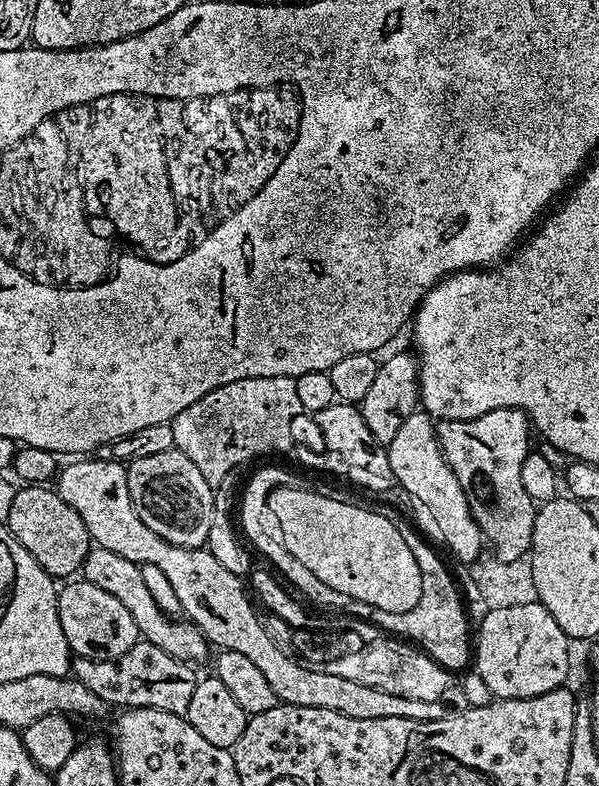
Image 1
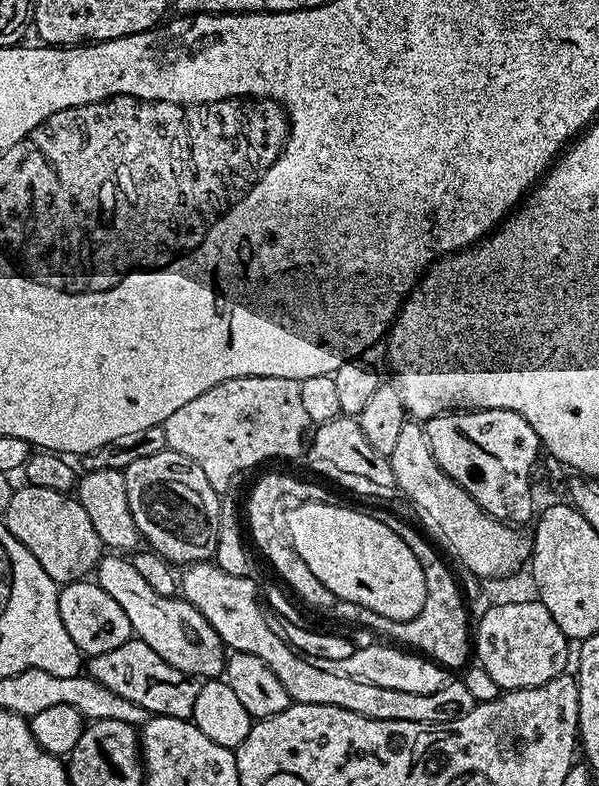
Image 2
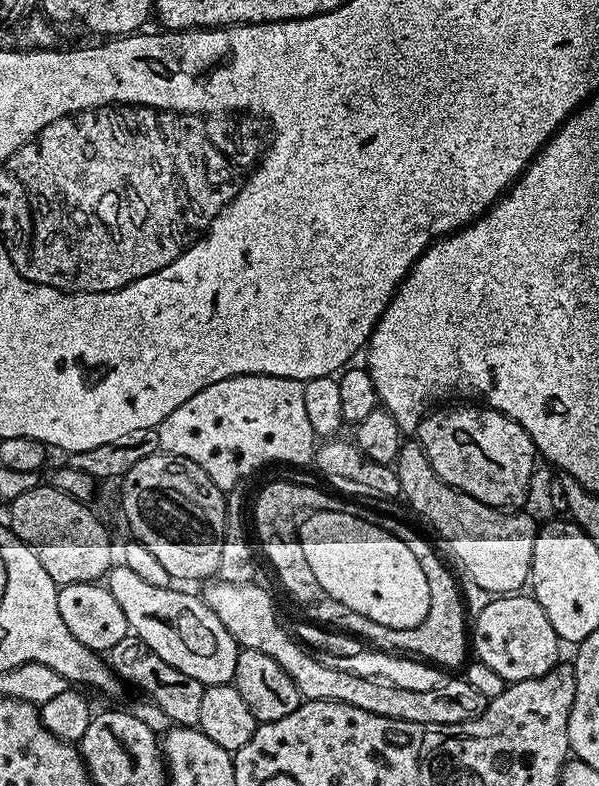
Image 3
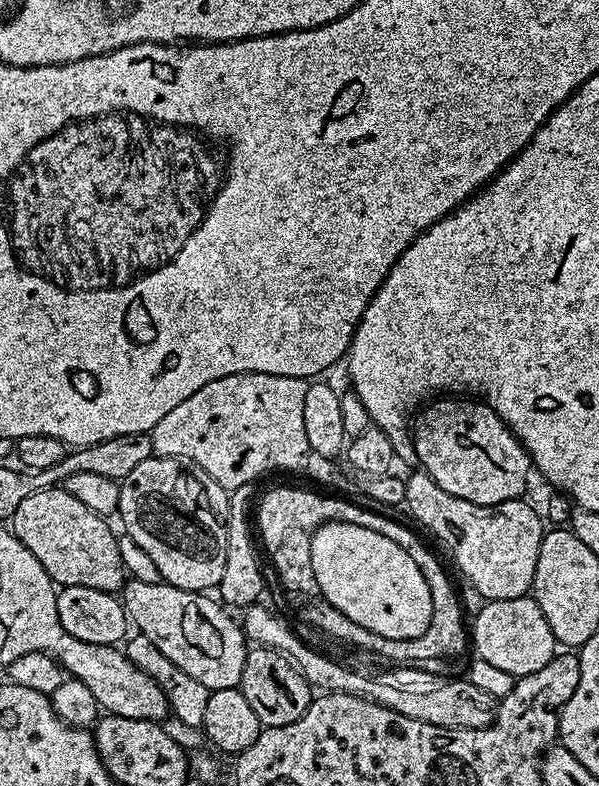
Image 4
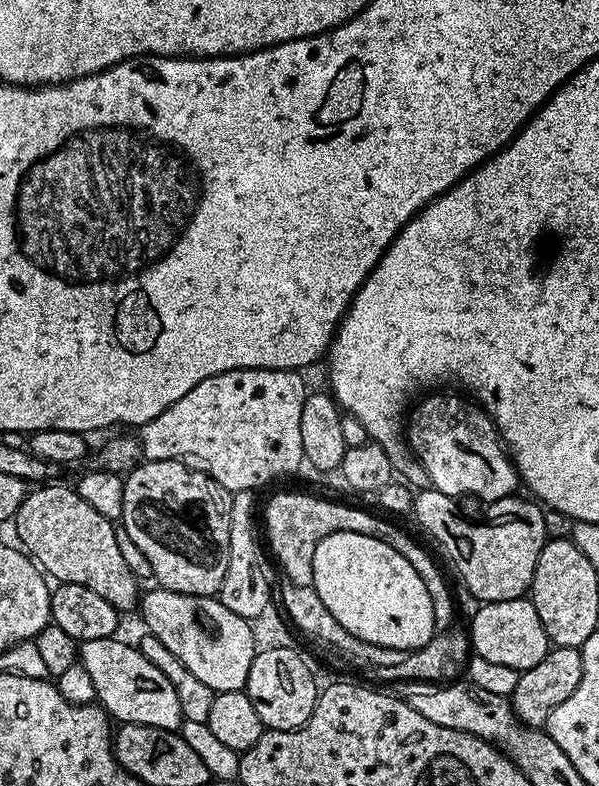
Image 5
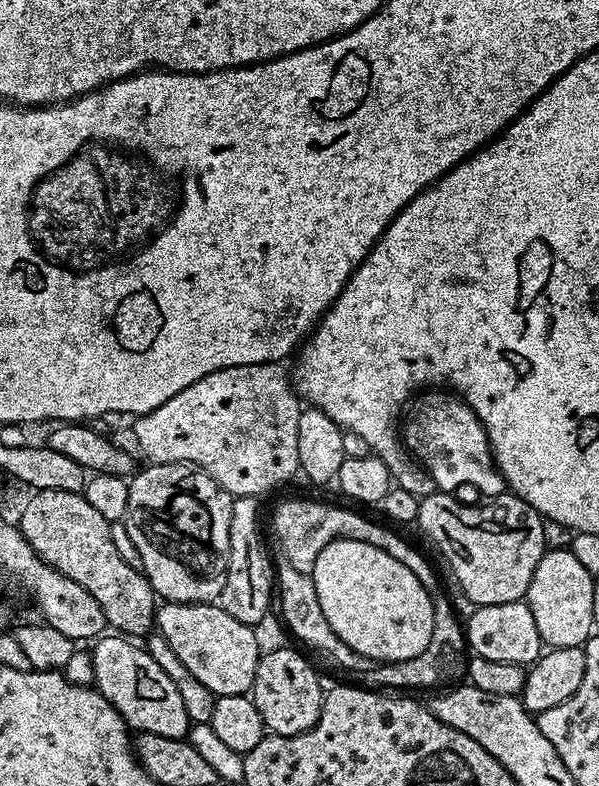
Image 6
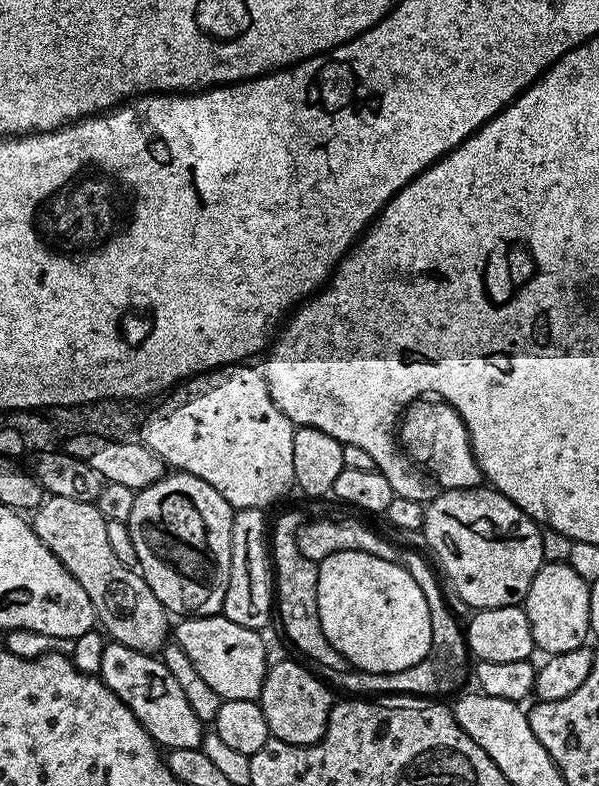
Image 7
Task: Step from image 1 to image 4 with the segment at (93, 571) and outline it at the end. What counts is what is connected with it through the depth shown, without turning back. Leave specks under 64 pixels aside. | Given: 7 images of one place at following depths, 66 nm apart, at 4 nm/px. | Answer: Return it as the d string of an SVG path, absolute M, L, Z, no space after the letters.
M129 579L122 589L124 611L127 612L135 631L141 636L150 638L150 642L154 642L154 646L158 646L158 650L162 650L162 654L166 654L166 658L170 658L170 662L178 666L178 670L186 670L190 678L202 682L202 686L209 690L234 688L239 685L242 678L242 666L246 666L250 644L244 635L243 627L237 621L235 624L223 612L225 609L210 597L211 595L202 592L178 590L163 582L155 584L133 579Z

